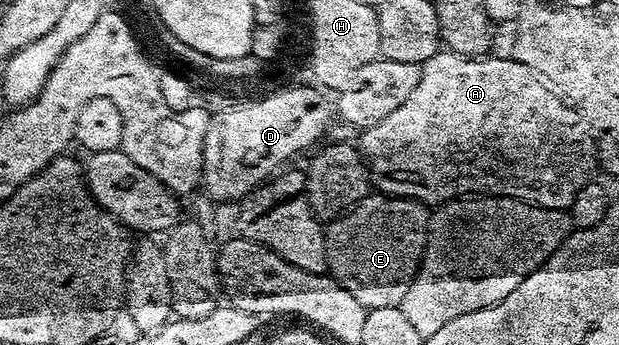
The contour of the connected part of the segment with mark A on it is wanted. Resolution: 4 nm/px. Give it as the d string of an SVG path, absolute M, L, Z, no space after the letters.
M442 48L427 62L421 63L420 84L416 84L408 100L404 100L404 104L400 104L400 108L395 108L389 116L384 116L384 120L373 123L361 131L360 153L369 169L375 191L391 198L409 198L423 204L446 204L463 196L493 196L514 198L517 202L528 202L531 206L543 206L553 210L566 210L572 204L572 200L576 200L576 192L580 192L580 188L584 188L586 183L591 181L593 174L590 173L596 170L594 143L586 129L586 123L578 117L577 110L533 70L520 64L512 56L494 57L466 58L462 54L453 54L451 50Z

